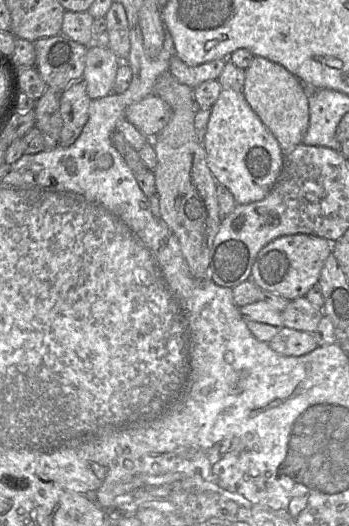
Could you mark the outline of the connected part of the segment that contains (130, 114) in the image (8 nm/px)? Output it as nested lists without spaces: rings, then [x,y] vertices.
[[[151,94],[130,105],[125,111],[125,119],[133,124],[149,139],[154,139],[167,125],[172,111],[158,95]]]

